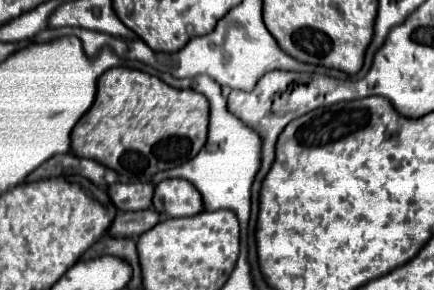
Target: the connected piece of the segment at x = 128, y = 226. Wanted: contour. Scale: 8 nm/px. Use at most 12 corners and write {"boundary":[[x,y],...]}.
{"boundary":[[153,209],[117,213],[109,233],[139,237],[159,223]]}

